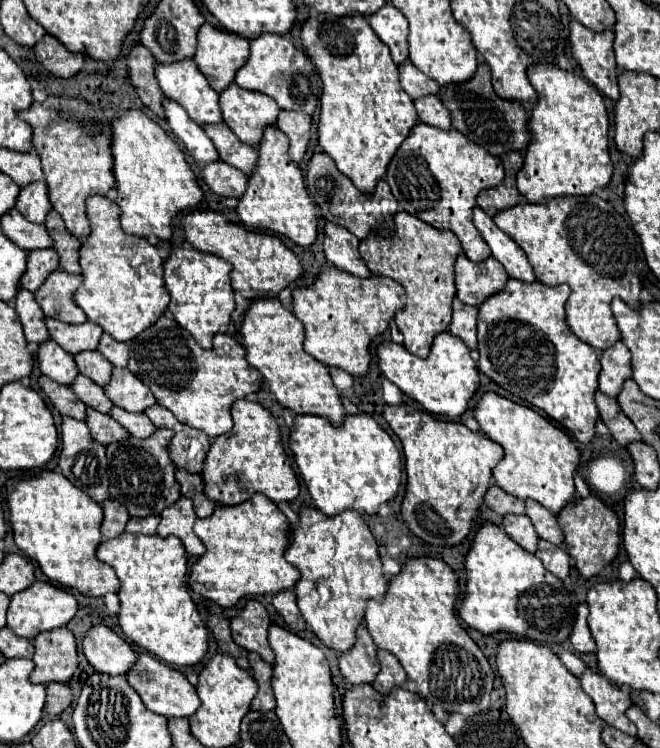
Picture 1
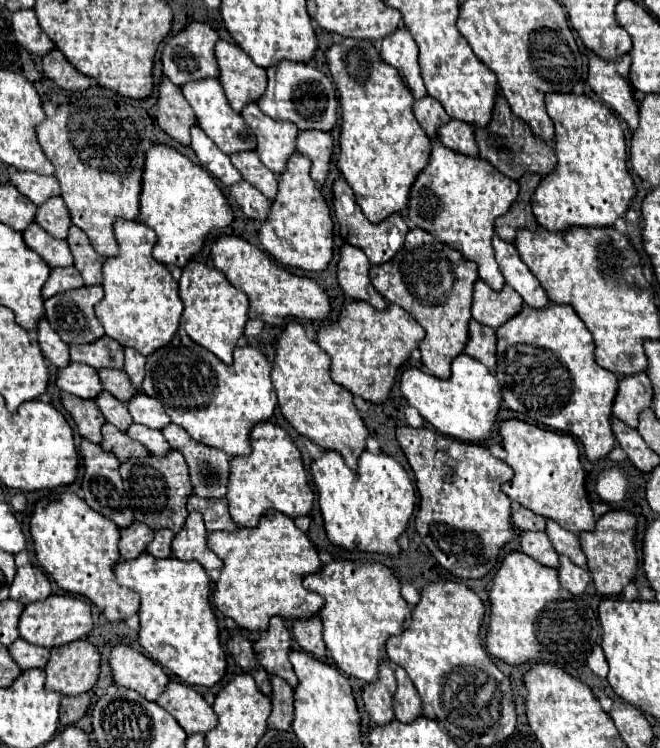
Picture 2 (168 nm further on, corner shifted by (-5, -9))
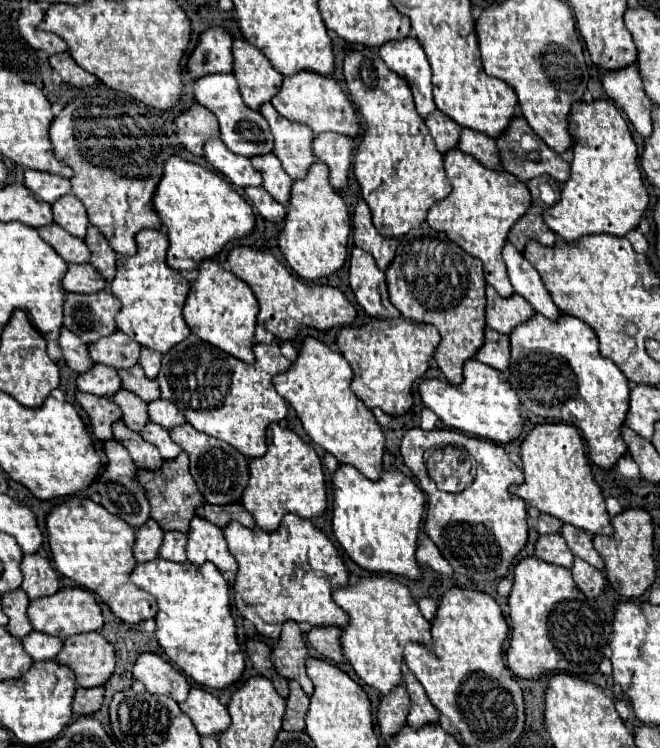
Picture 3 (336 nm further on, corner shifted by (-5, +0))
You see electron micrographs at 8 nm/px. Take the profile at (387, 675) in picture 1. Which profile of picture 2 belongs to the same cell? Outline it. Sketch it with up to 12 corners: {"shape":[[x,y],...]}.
{"shape":[[395,668],[395,718],[421,716],[421,698],[403,668]]}

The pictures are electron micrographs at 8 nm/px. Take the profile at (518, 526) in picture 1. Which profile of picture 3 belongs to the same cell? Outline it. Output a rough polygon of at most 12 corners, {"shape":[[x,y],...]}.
{"shape":[[541,535],[535,555],[545,563],[573,567],[561,535]]}

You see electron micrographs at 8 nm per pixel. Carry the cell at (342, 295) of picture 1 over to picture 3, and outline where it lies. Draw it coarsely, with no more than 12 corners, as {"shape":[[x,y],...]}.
{"shape":[[403,317],[337,335],[353,393],[393,417],[441,337]]}

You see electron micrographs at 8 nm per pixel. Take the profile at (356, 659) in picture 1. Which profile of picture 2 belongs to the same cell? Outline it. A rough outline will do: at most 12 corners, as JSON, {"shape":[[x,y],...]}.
{"shape":[[381,658],[377,682],[363,688],[365,708],[375,724],[395,718],[391,696],[395,674]]}

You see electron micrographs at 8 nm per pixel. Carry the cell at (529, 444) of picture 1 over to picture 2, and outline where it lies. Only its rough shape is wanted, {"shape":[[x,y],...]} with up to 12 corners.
{"shape":[[499,424],[501,490],[571,532],[595,528],[573,436]]}

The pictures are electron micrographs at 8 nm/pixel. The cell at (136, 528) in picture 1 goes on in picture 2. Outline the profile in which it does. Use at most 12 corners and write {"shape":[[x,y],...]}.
{"shape":[[157,530],[147,552],[155,558],[171,556],[173,530]]}

